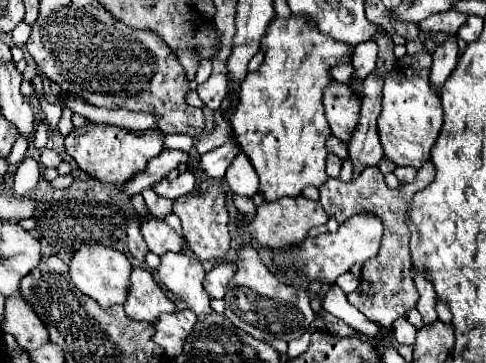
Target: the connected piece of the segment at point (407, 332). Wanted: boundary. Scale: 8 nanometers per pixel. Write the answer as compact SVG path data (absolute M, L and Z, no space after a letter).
M397 318L397 322L393 324L393 334L395 334L395 340L399 344L407 344L407 346L413 346L415 344L415 326L411 326L407 322L407 318Z

